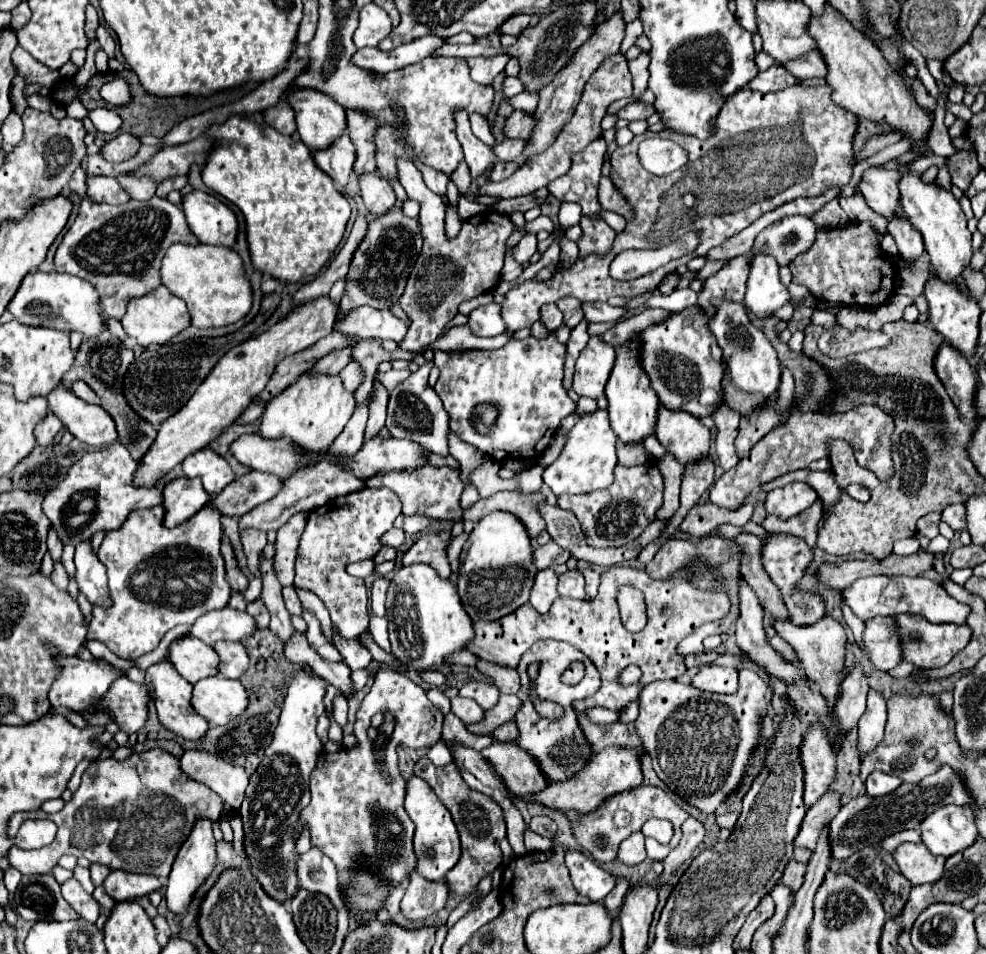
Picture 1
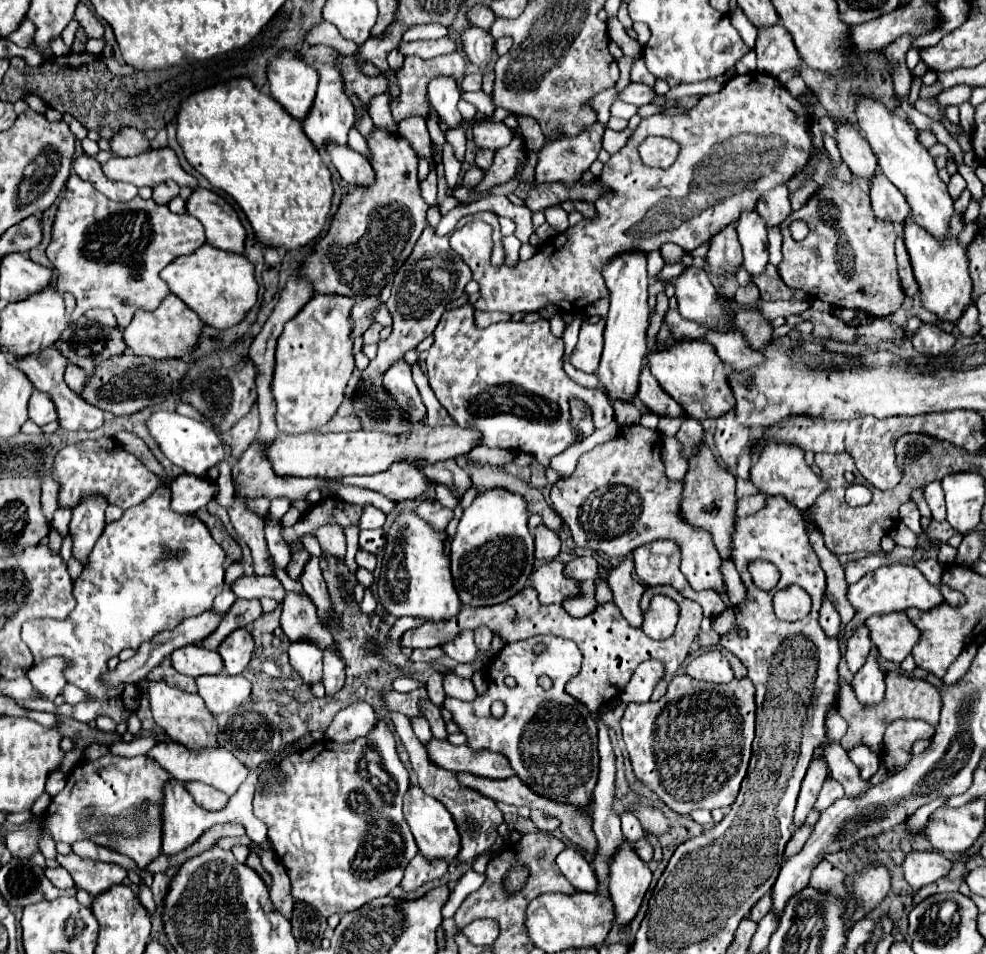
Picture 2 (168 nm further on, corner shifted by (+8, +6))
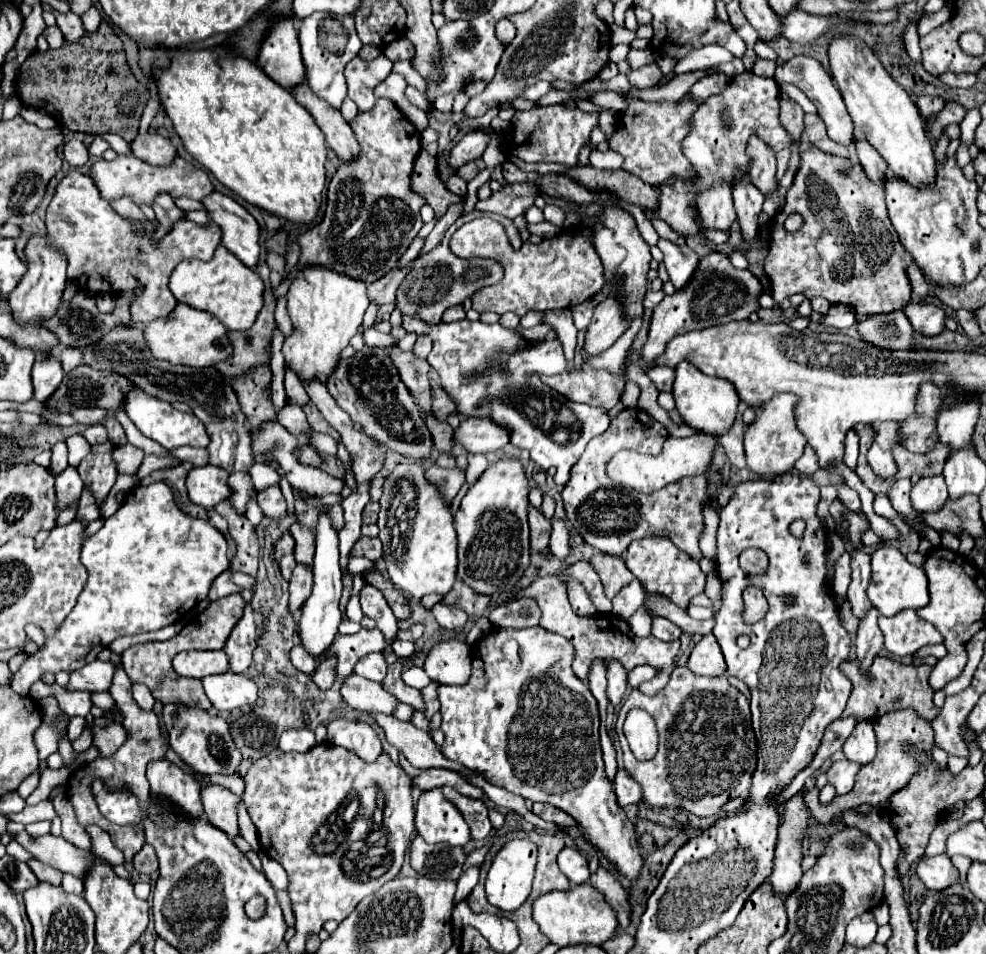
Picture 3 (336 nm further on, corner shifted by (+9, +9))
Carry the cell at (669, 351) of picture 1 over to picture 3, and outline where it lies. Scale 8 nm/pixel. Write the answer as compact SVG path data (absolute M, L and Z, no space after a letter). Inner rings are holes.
M688 361L678 363L674 373L676 373L676 379L674 379L672 395L676 401L676 409L682 415L684 423L698 431L710 433L710 435L716 435L716 433L722 435L722 431L726 431L726 427L730 427L730 423L734 423L738 403L740 403L738 393L734 391L734 385L726 379L704 375L702 371L698 371L698 367L694 367Z

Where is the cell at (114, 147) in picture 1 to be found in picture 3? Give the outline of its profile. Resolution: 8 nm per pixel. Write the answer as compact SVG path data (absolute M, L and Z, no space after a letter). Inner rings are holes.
M136 135L136 139L130 143L132 155L150 163L150 165L166 165L176 155L176 147L170 143L170 139L162 135Z

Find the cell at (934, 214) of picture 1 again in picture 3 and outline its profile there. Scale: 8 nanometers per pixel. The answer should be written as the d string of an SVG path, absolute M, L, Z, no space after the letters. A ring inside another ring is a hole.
M836 37L828 55L834 83L844 97L848 113L856 125L856 133L860 133L884 157L896 179L902 179L912 187L932 189L936 181L936 159L924 131L922 115L910 95L888 75L876 55L856 37Z

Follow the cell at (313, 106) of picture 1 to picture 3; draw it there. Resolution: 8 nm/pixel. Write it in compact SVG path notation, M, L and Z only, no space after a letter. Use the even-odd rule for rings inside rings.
M282 17L274 23L266 43L262 43L258 65L272 81L288 91L304 83L306 69L300 53L298 31L294 29L294 21L290 17Z

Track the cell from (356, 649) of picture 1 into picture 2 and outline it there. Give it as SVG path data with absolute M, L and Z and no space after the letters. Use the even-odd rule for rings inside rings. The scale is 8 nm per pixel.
M311 556L301 578L299 578L303 590L307 592L307 596L313 600L313 604L317 606L317 614L321 618L321 622L325 626L331 626L333 620L333 612L331 612L331 600L327 594L327 586L325 580L321 576L321 568L319 568L319 558Z

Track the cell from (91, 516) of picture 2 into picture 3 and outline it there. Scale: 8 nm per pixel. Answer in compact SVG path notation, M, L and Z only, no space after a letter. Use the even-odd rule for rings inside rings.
M100 443L94 445L90 455L78 465L78 473L84 481L84 487L92 491L96 505L100 507L112 485L116 483L116 471L114 471L114 461L110 459L110 451L114 449L112 443Z

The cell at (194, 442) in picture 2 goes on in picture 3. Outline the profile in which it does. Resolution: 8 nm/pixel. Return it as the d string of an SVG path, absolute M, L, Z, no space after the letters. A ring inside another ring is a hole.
M130 391L124 399L126 403L126 415L132 419L132 423L152 441L158 441L162 447L166 449L178 449L178 447L184 447L184 445L190 445L190 447L202 447L206 449L210 445L210 437L204 429L204 425L200 423L200 419L196 419L192 413L182 413L182 411L176 411L170 403L166 401L158 401L150 395L146 395L144 391Z

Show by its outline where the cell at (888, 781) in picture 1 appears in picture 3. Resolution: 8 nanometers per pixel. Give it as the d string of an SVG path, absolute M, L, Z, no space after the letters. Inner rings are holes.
M870 721L856 725L852 735L844 743L844 755L858 765L872 763L876 757L876 735Z

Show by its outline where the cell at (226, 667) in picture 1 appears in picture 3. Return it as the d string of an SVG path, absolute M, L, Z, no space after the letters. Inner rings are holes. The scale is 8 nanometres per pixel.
M246 605L242 619L236 623L224 645L224 653L228 655L232 673L246 673L246 669L252 663L252 651L256 647L256 639L258 635L256 635L254 613L252 607Z

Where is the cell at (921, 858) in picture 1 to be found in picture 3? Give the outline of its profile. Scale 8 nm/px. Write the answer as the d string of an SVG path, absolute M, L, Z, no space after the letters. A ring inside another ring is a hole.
M948 855L922 857L916 867L916 875L926 885L928 891L942 891L948 885L956 883L958 869L952 865Z

